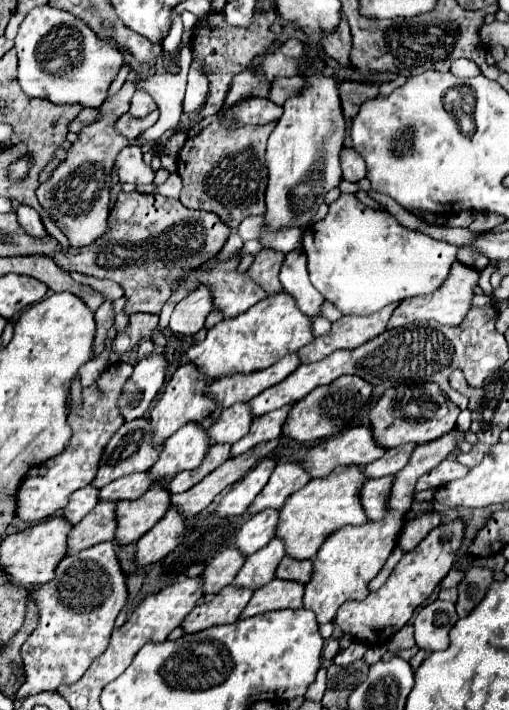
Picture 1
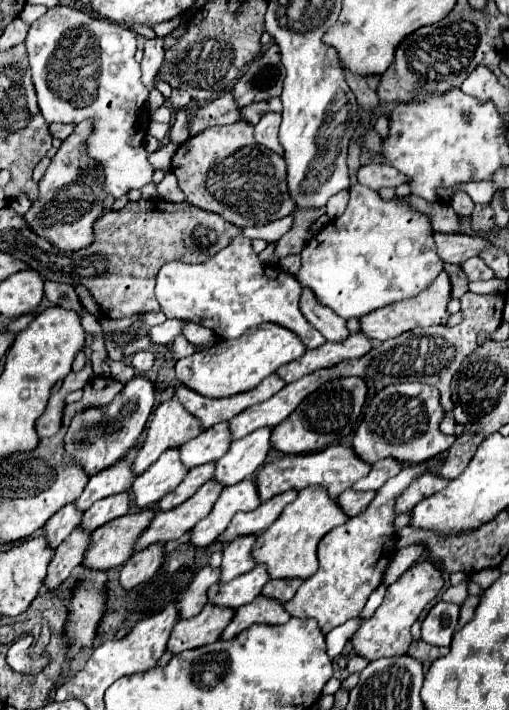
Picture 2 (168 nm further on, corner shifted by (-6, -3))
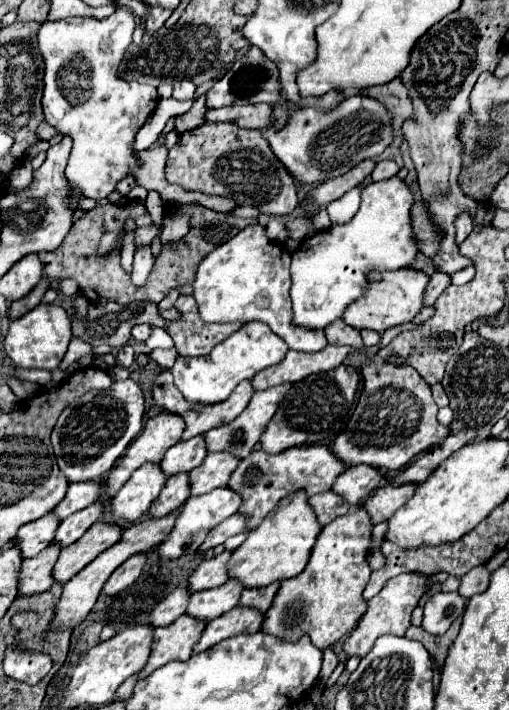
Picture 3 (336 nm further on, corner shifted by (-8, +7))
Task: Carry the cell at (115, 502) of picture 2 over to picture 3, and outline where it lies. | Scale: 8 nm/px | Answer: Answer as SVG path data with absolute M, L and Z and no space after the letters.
M98 500L96 504L80 510L80 512L76 512L76 514L72 514L70 518L66 518L66 520L60 524L54 542L60 540L62 546L68 546L68 544L76 542L76 540L86 532L88 526L92 526L94 522L98 522L98 520L102 518L104 512L106 512L106 502L104 502L104 500Z

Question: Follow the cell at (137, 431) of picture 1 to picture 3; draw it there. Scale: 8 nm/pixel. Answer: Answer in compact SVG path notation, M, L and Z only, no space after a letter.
M86 480L86 482L80 482L80 484L70 484L68 494L56 506L56 516L60 520L64 520L70 514L74 514L74 512L78 512L78 510L94 504L102 496L102 486L104 484L96 482L96 480Z

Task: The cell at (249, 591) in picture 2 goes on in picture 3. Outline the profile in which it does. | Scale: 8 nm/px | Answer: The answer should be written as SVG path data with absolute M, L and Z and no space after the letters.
M228 578L226 584L222 584L222 586L208 588L204 592L194 592L186 612L194 618L214 620L236 606L236 600L240 600L242 590L244 590L244 586L238 580Z

